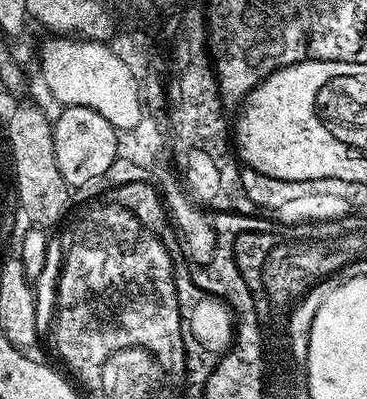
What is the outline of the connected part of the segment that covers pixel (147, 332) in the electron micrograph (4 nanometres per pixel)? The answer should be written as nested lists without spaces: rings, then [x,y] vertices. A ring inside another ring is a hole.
[[[98,202],[85,207],[83,209],[85,211],[80,216],[84,223],[81,225],[78,224],[75,227],[75,235],[78,242],[76,242],[74,250],[70,252],[70,258],[68,258],[68,263],[66,263],[63,271],[64,282],[62,282],[61,292],[64,309],[61,316],[55,316],[54,318],[56,350],[68,367],[76,370],[86,378],[92,378],[92,380],[98,380],[100,378],[101,370],[103,370],[103,366],[110,356],[124,351],[126,347],[142,347],[155,357],[159,365],[161,365],[166,372],[181,377],[185,371],[186,353],[184,352],[183,344],[182,314],[178,311],[178,297],[176,296],[176,284],[174,283],[175,259],[172,257],[171,251],[167,250],[165,241],[158,238],[154,233],[150,233],[147,229],[144,229],[131,210],[125,209],[113,202],[104,203],[105,202]]]

